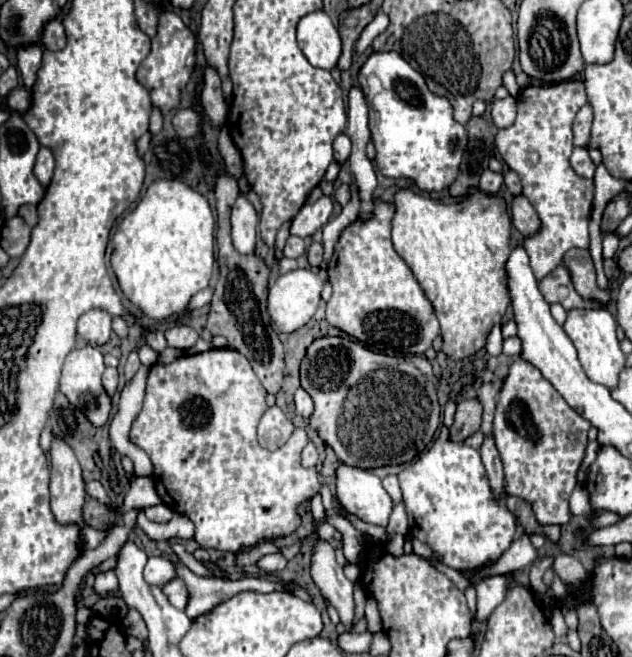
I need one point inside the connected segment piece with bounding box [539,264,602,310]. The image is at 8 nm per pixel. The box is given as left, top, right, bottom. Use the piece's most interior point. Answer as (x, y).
(557, 287)

